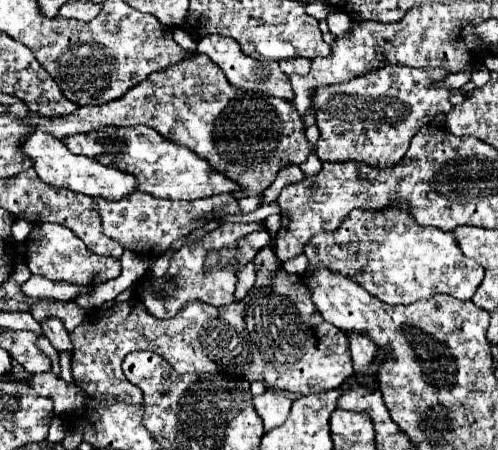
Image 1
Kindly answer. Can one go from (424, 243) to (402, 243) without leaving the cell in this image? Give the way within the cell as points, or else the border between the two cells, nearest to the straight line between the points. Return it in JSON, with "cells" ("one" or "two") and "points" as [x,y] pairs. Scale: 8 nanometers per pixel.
{"cells":"one","points":[[413,244]]}

